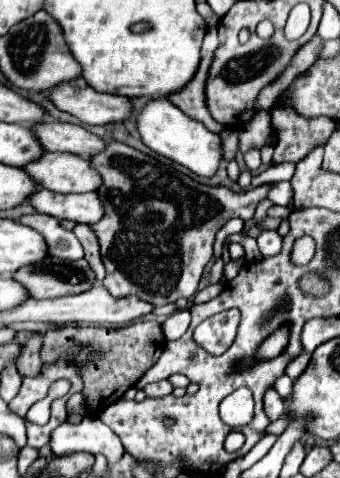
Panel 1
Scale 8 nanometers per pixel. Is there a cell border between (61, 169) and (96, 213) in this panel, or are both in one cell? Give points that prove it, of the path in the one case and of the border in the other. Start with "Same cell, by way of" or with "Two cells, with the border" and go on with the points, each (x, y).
Two cells, with the border (37, 188), (48, 189), (48, 191), (55, 191), (56, 193), (63, 194), (96, 192)

